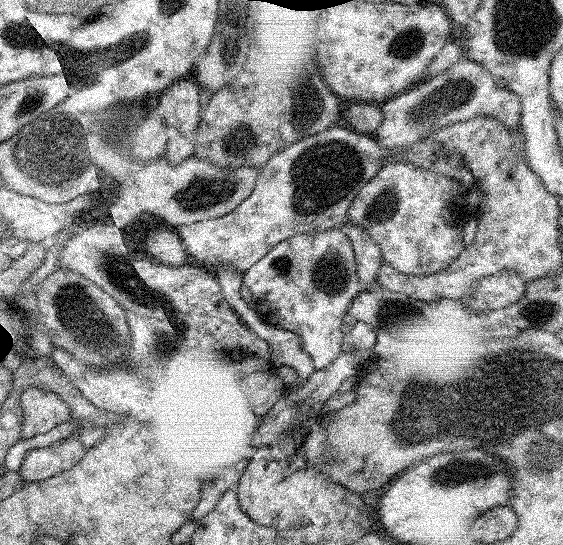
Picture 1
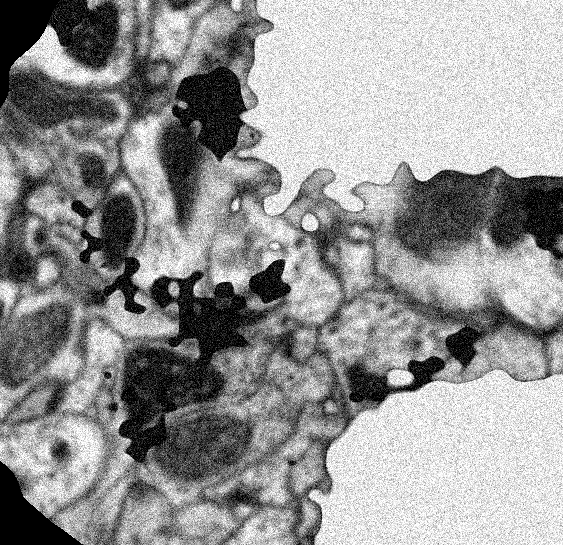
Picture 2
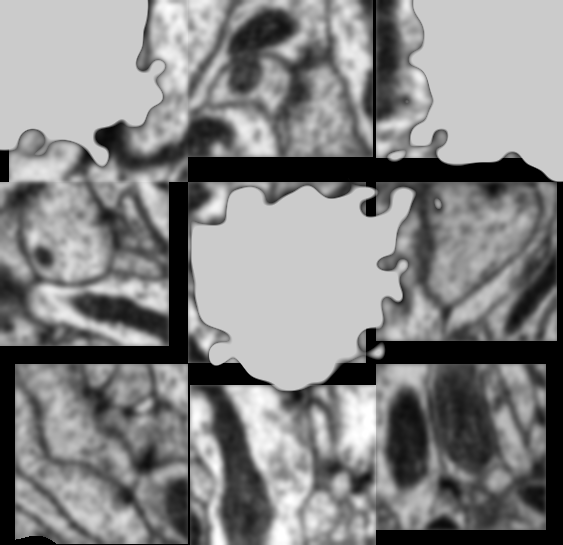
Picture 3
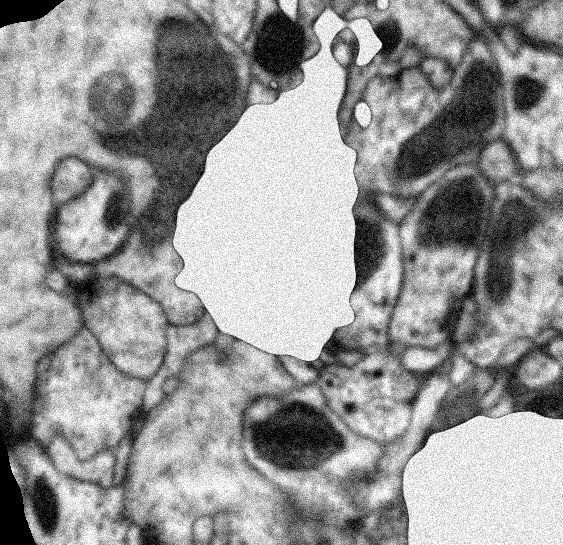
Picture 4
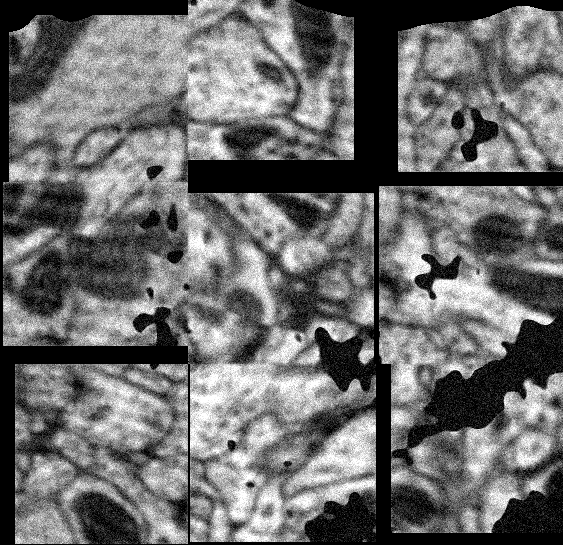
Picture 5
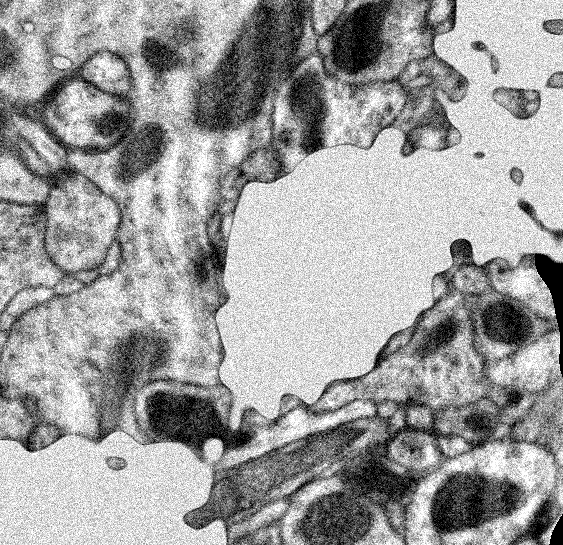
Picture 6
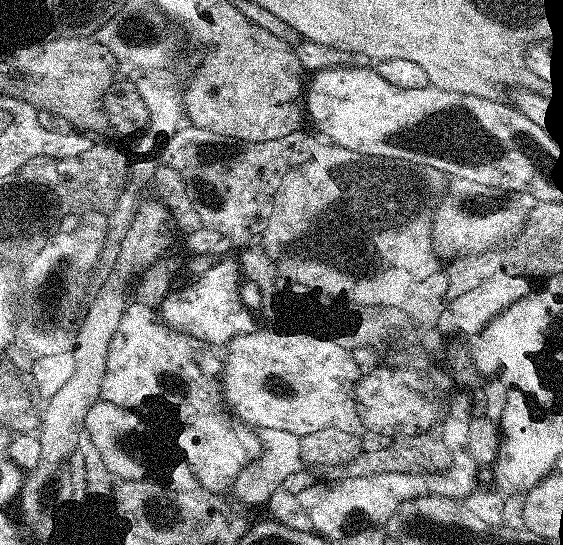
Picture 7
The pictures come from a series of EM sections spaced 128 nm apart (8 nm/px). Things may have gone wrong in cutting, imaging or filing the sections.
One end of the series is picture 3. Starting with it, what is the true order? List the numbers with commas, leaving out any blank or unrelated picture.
3, 5, 7, 2, 1, 4, 6

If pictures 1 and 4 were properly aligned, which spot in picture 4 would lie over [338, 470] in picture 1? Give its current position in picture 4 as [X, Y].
[149, 282]

